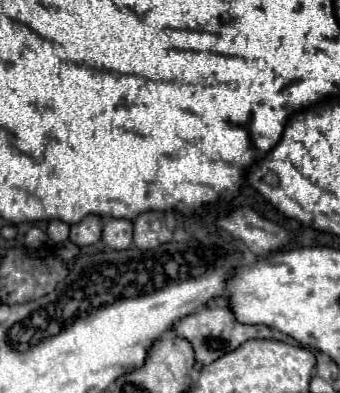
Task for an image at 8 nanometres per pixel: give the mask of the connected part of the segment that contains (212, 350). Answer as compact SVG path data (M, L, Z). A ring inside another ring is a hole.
M205 307L205 309L199 309L195 315L187 315L179 323L175 323L173 331L179 337L185 337L185 339L191 341L191 345L195 349L195 359L197 359L197 363L195 363L197 371L203 365L209 365L215 359L223 357L225 353L237 349L243 341L273 337L273 331L267 325L243 325L243 323L239 323L229 307Z

